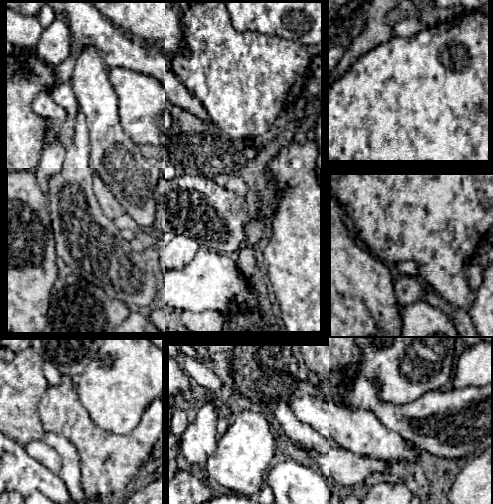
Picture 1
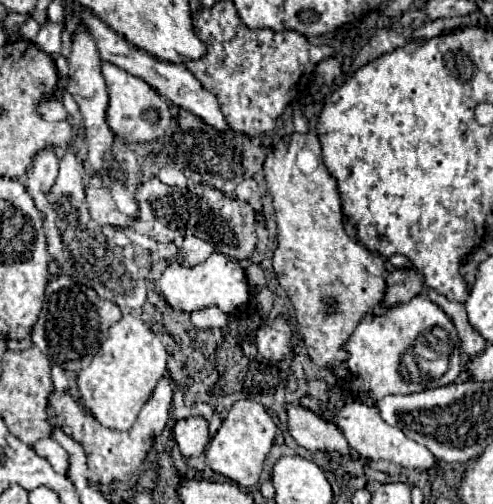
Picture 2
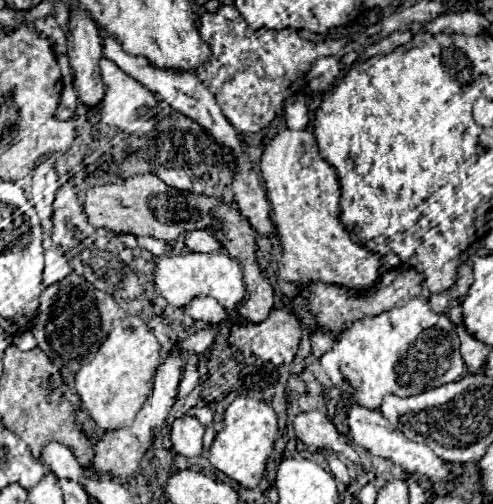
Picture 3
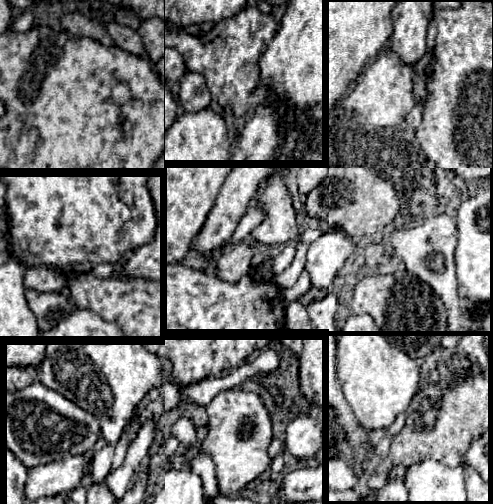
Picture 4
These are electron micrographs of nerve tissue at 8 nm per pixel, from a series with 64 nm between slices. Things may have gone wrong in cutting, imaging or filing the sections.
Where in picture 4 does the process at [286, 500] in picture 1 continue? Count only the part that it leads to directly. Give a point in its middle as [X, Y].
[172, 503]

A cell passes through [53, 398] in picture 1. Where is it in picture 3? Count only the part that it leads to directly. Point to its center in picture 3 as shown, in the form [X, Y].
[120, 452]

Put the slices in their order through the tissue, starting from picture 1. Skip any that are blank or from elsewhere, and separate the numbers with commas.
1, 2, 3, 4

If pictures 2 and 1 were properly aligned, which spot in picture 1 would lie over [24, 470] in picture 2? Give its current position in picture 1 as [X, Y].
[21, 474]

